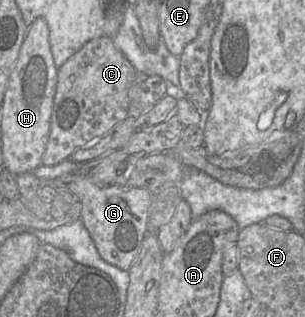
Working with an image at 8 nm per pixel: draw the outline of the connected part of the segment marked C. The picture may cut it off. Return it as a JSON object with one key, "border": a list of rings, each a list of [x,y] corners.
{"border":[[[102,35],[92,39],[71,56],[58,70],[49,138],[42,164],[53,166],[64,160],[70,160],[76,149],[104,135],[126,119],[130,115],[128,92],[136,81],[139,82],[139,78],[135,68],[115,45],[113,37]]]}

